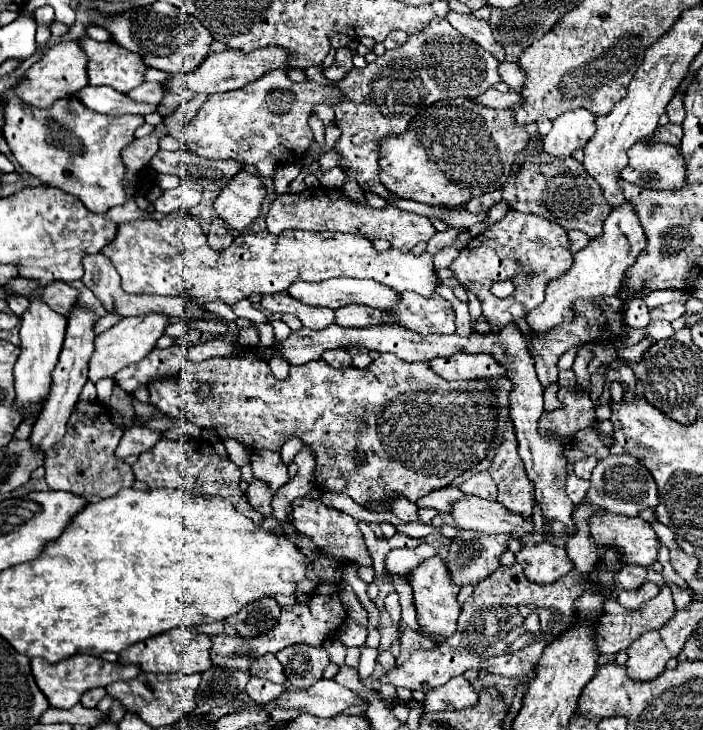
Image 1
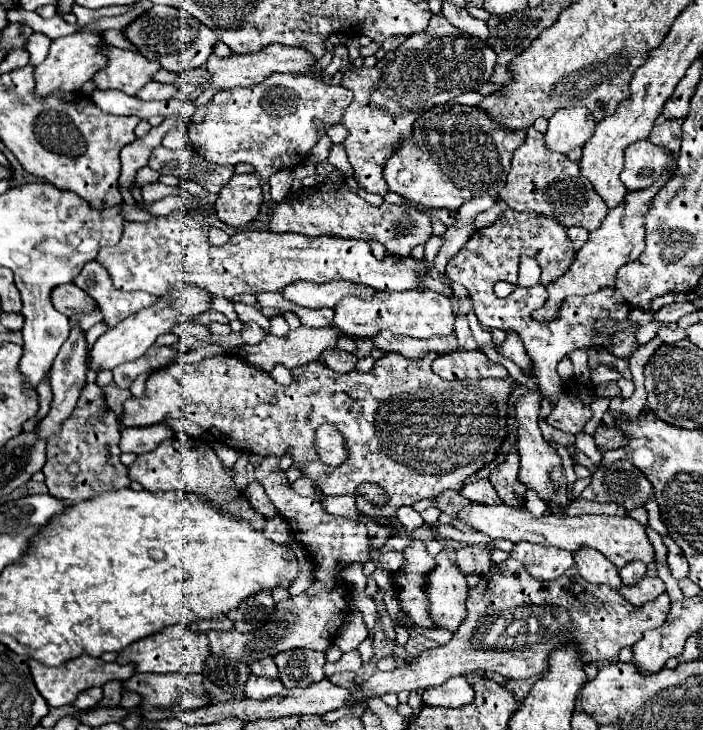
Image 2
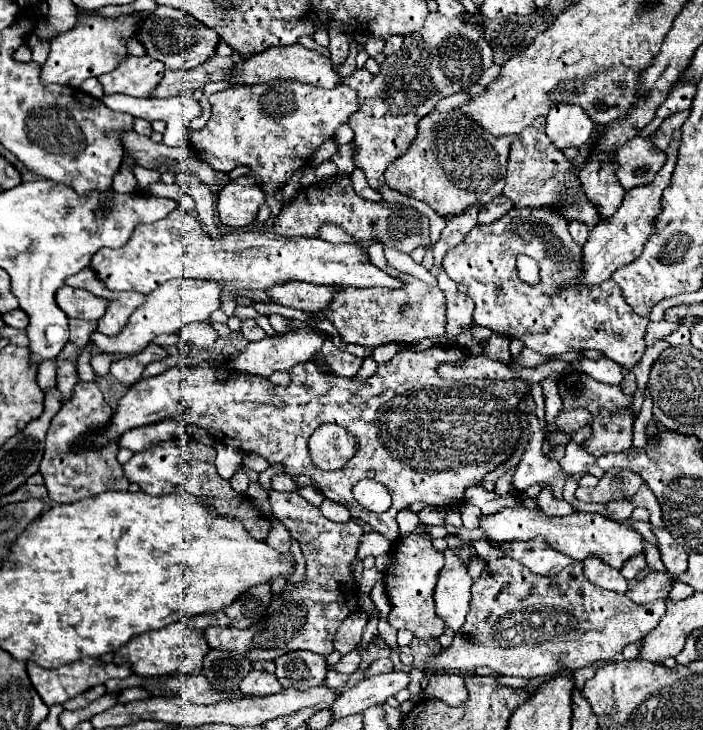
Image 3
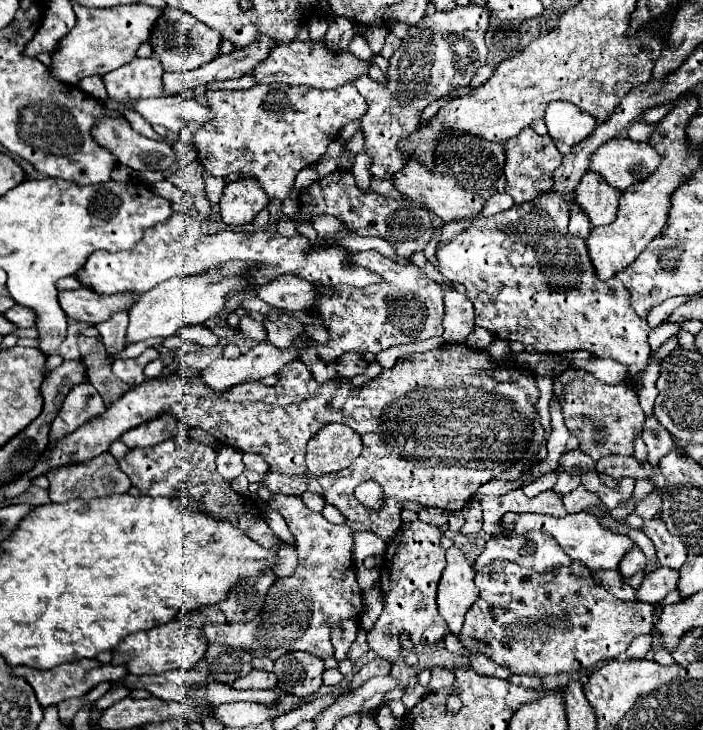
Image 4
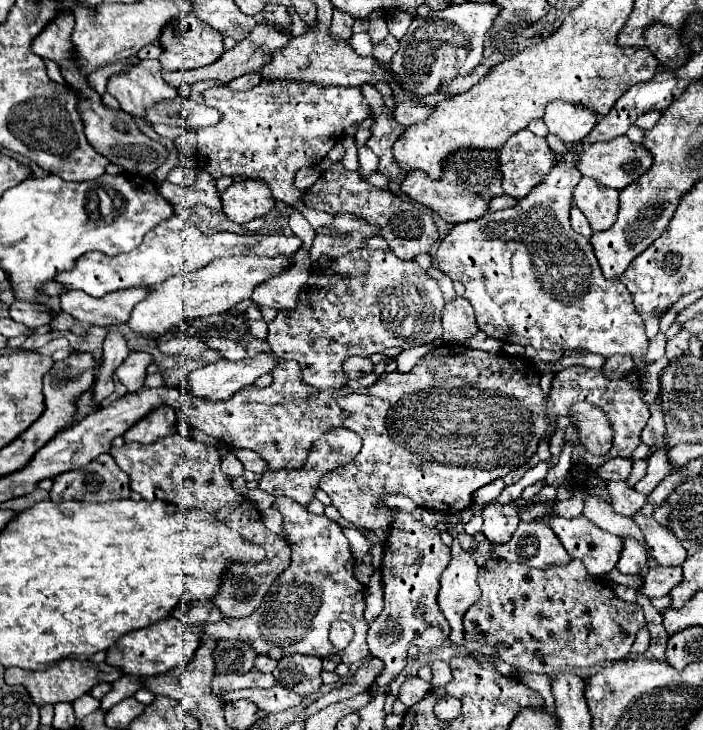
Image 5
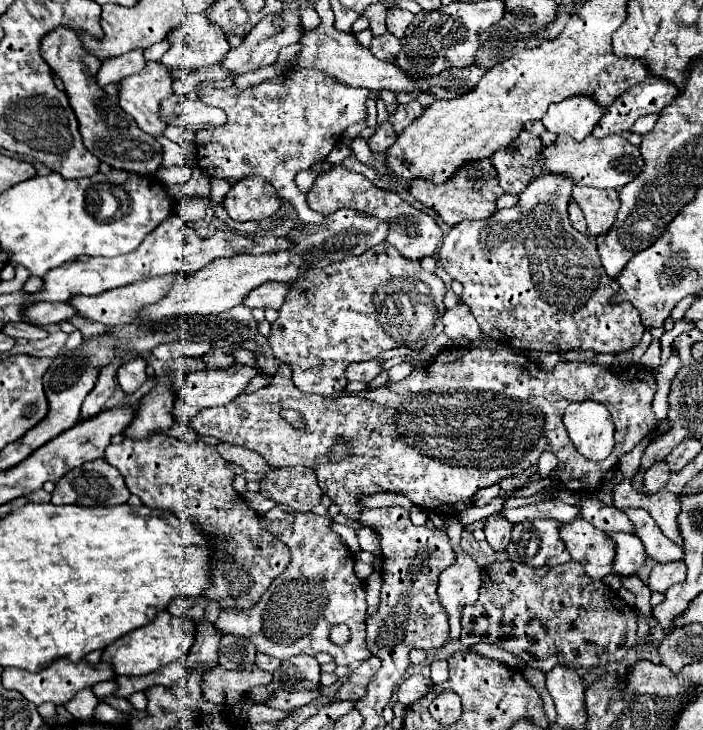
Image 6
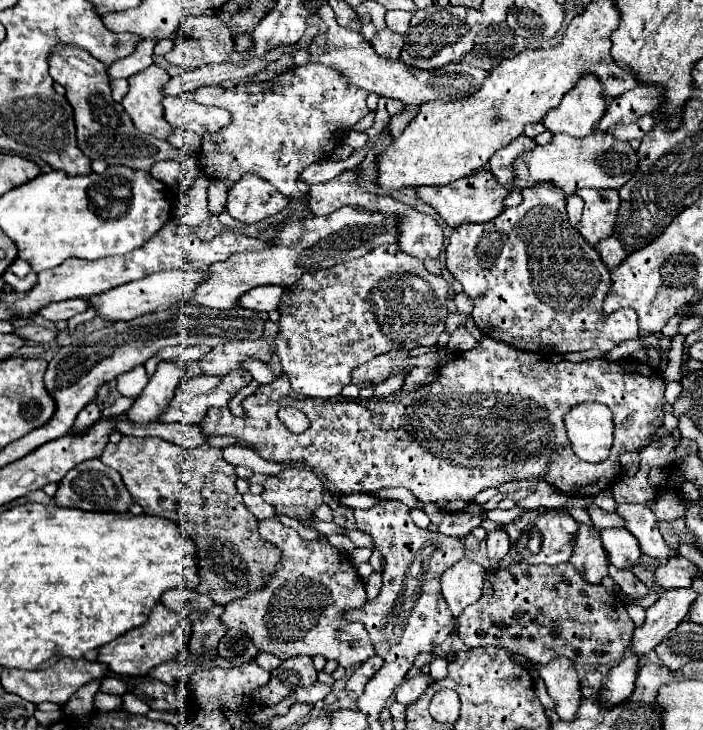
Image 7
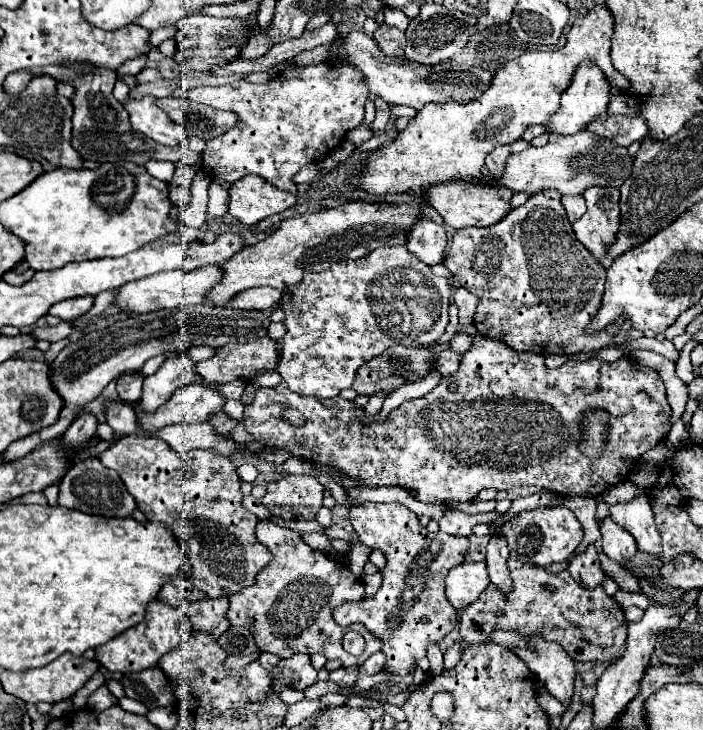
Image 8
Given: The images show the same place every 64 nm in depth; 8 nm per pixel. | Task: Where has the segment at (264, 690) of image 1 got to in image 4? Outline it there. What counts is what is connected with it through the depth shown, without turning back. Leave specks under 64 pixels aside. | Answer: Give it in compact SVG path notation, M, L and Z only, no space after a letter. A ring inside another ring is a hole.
M252 670L250 674L246 674L244 678L238 678L230 684L232 688L248 689L272 689L276 686L276 676L272 672L264 672L264 670Z

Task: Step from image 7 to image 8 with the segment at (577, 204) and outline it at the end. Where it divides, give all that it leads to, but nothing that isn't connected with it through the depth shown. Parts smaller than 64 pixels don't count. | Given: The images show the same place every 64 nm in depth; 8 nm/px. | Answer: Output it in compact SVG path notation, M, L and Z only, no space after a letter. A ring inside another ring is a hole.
M562 196L562 206L566 208L566 216L570 222L576 222L586 212L584 196Z

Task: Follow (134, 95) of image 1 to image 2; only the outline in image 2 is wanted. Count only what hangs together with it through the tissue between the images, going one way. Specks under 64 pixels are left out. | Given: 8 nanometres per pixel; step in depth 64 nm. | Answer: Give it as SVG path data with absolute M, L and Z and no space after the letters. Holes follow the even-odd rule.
M150 82L146 84L140 92L138 92L138 98L142 100L170 100L178 90L178 84L176 82Z

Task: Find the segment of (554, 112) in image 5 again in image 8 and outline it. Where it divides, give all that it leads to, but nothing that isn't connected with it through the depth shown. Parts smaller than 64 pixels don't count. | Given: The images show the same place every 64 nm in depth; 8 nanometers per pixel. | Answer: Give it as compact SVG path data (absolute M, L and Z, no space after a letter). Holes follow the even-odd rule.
M584 60L582 64L578 64L570 86L562 94L560 110L548 120L548 128L558 134L576 134L576 132L584 130L592 118L606 114L608 102L610 102L610 90L612 90L612 86L606 80L604 72L598 68L598 64L592 60Z

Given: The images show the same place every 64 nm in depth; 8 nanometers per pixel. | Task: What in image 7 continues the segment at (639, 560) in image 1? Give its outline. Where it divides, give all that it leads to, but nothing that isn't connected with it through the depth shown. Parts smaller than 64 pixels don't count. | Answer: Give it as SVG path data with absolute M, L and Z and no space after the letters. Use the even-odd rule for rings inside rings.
M584 524L580 526L570 562L590 584L600 584L602 578L608 576L608 554L602 548L602 540L596 530Z

